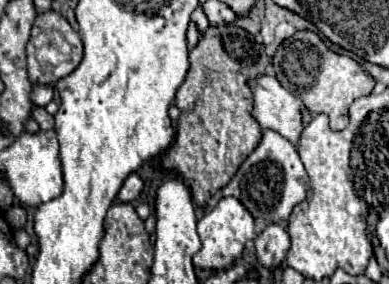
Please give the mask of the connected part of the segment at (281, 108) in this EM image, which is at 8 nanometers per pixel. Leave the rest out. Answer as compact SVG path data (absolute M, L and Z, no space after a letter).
M260 76L250 82L254 92L252 116L262 128L282 134L288 142L298 144L302 134L302 102L290 94L274 76Z

